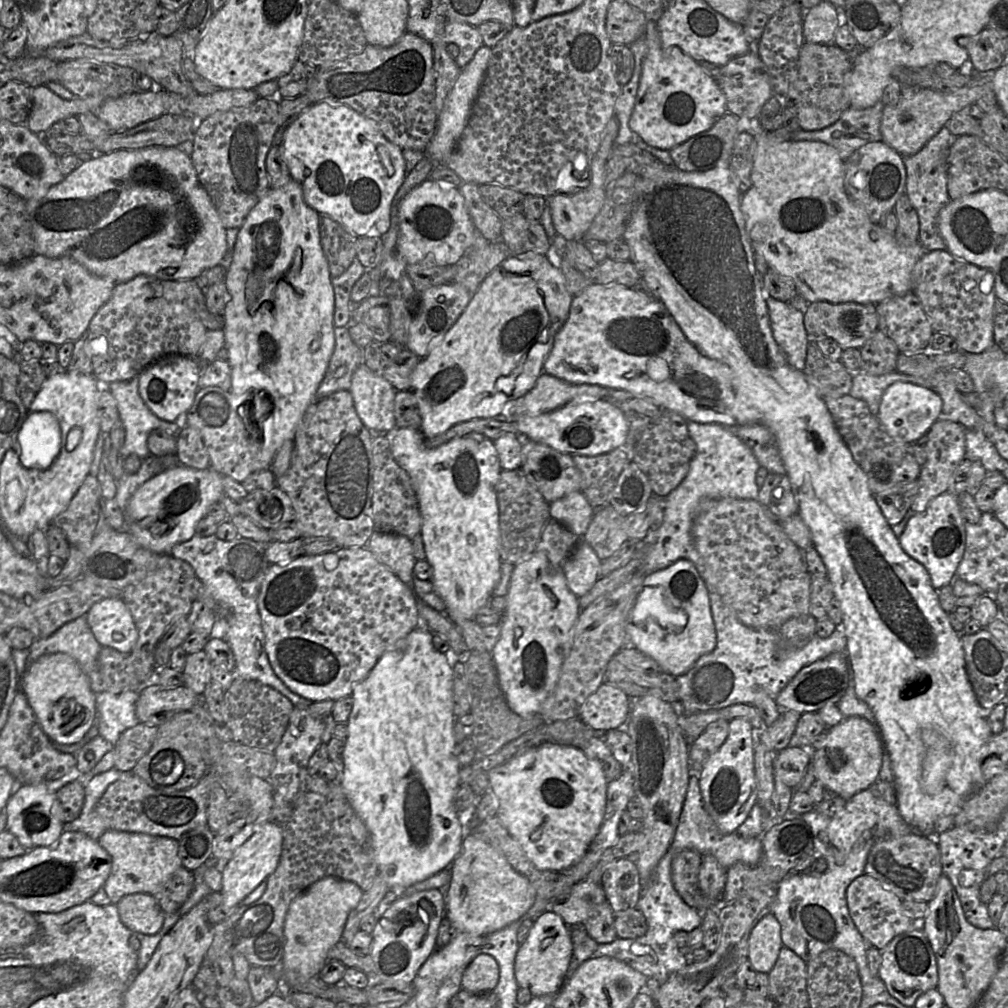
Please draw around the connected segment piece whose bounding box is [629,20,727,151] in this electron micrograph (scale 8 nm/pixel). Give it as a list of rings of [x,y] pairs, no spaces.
[[[647,20],[646,54],[629,128],[648,145],[669,151],[709,130],[727,112],[727,103],[716,80],[679,47],[662,48],[653,20]]]

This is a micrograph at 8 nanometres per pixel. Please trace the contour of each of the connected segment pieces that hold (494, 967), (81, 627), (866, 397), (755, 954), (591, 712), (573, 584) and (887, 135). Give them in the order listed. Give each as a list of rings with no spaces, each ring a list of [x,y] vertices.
[[[489,954],[475,957],[465,969],[461,986],[471,993],[493,991],[499,981],[499,965]]]
[[[84,614],[64,624],[48,638],[35,639],[29,647],[28,666],[43,655],[66,653],[77,660],[88,676],[92,691],[100,693],[104,691],[98,660],[101,648]]]
[[[896,371],[879,376],[855,372],[853,373],[852,388],[849,396],[865,401],[870,412],[876,416],[884,392],[896,382],[911,383],[931,389],[931,384],[926,379]]]
[[[769,912],[753,927],[749,936],[748,959],[755,971],[769,974],[782,947],[781,925]]]
[[[603,682],[582,704],[579,716],[597,733],[624,728],[631,709],[631,699],[620,688]]]
[[[580,540],[573,553],[563,562],[562,569],[571,592],[585,595],[600,577],[601,560],[592,547]]]
[[[974,80],[973,86],[965,86],[953,93],[944,93],[920,86],[903,86],[897,104],[883,108],[880,131],[882,142],[902,157],[919,152],[925,144],[945,126],[953,113],[969,104],[973,104],[982,94],[986,80]]]

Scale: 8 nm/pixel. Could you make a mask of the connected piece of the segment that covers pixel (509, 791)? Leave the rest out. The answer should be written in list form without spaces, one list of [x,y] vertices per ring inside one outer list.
[[[553,743],[531,748],[489,772],[489,789],[498,802],[496,816],[536,868],[556,872],[578,863],[597,835],[605,812],[607,784],[602,761],[587,757],[578,748]]]

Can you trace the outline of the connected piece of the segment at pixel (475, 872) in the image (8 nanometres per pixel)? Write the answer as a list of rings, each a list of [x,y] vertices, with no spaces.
[[[473,834],[464,837],[461,852],[449,868],[451,878],[445,904],[445,917],[452,924],[454,931],[474,936],[493,933],[520,919],[535,902],[536,891],[529,880],[518,873],[494,846]]]

